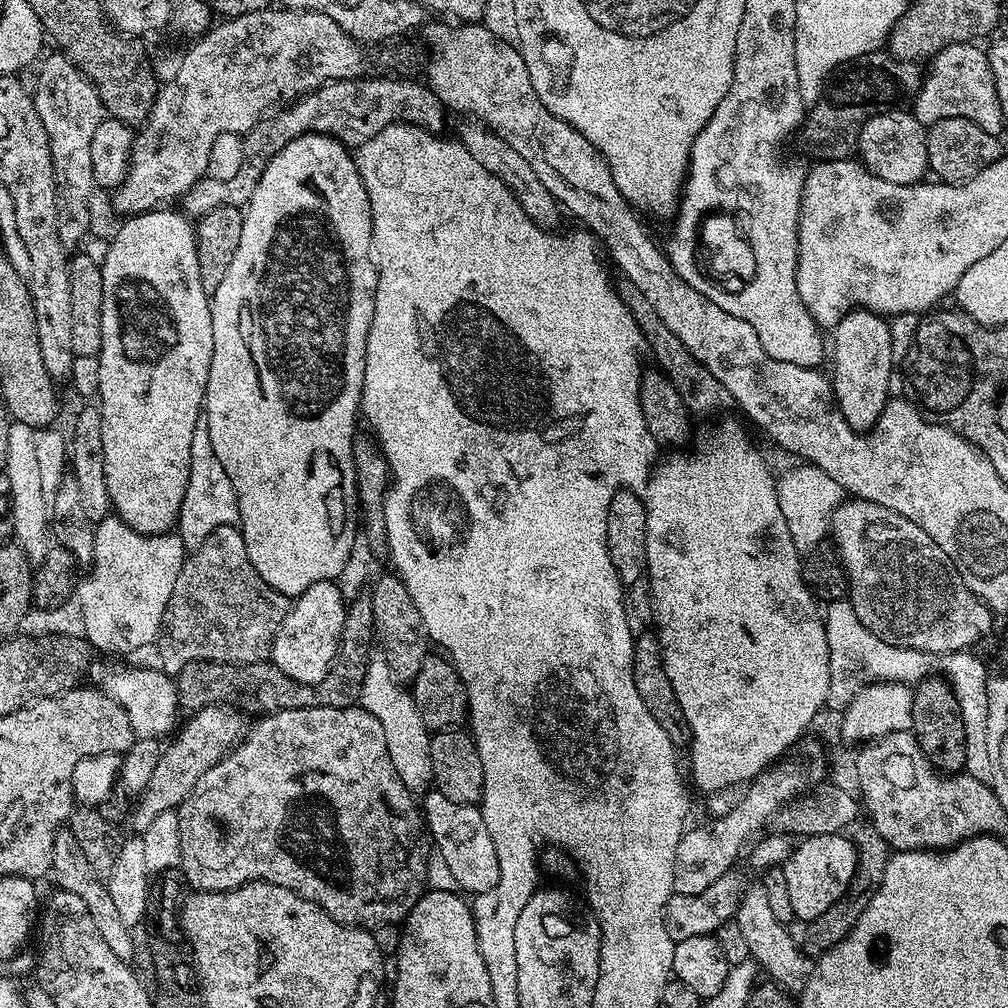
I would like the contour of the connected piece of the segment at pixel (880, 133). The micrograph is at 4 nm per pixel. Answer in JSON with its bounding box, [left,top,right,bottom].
[858,110,929,184]

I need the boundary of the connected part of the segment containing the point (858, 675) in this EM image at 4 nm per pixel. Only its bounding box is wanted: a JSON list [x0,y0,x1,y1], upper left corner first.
[822,599,933,714]

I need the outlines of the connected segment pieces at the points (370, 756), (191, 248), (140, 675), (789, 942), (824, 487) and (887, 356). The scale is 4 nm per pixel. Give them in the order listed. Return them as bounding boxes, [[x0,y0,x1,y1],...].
[[178,706,430,930],[98,206,214,536],[98,667,178,738],[734,882,810,993],[776,462,846,554],[830,308,894,432]]

